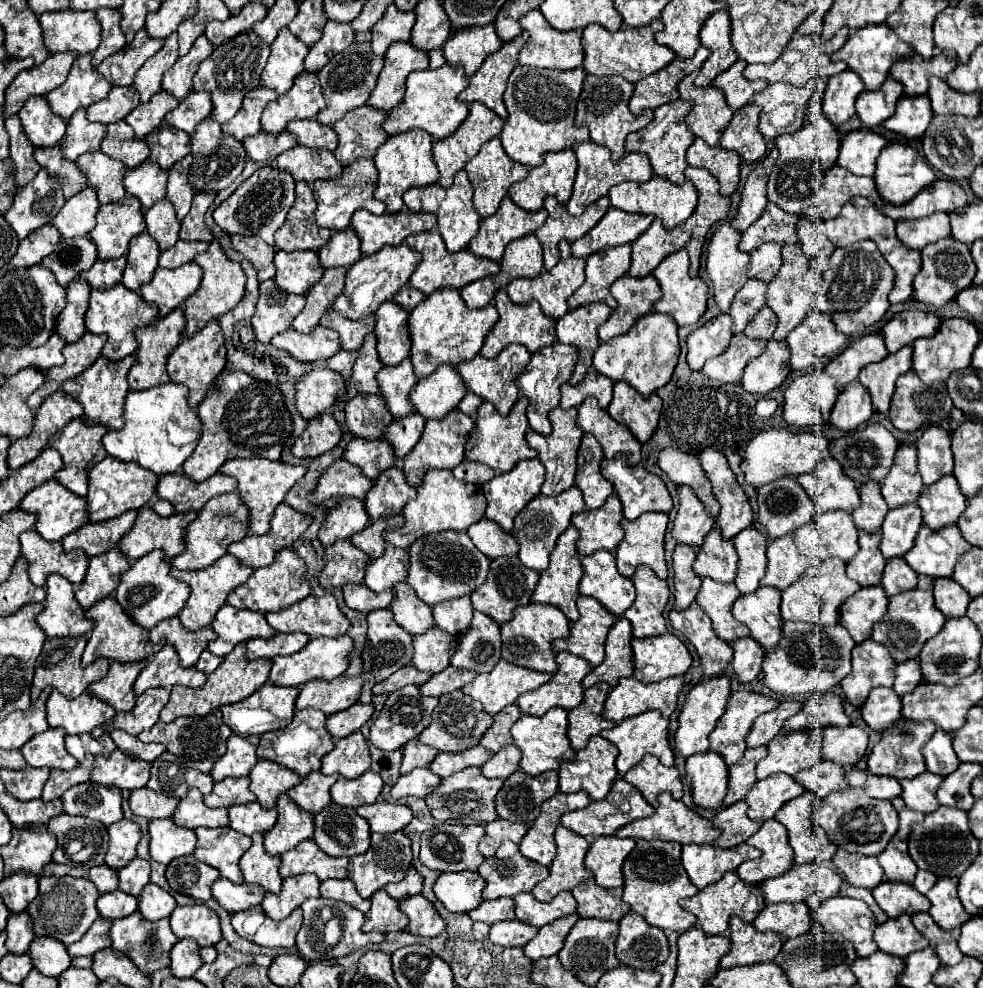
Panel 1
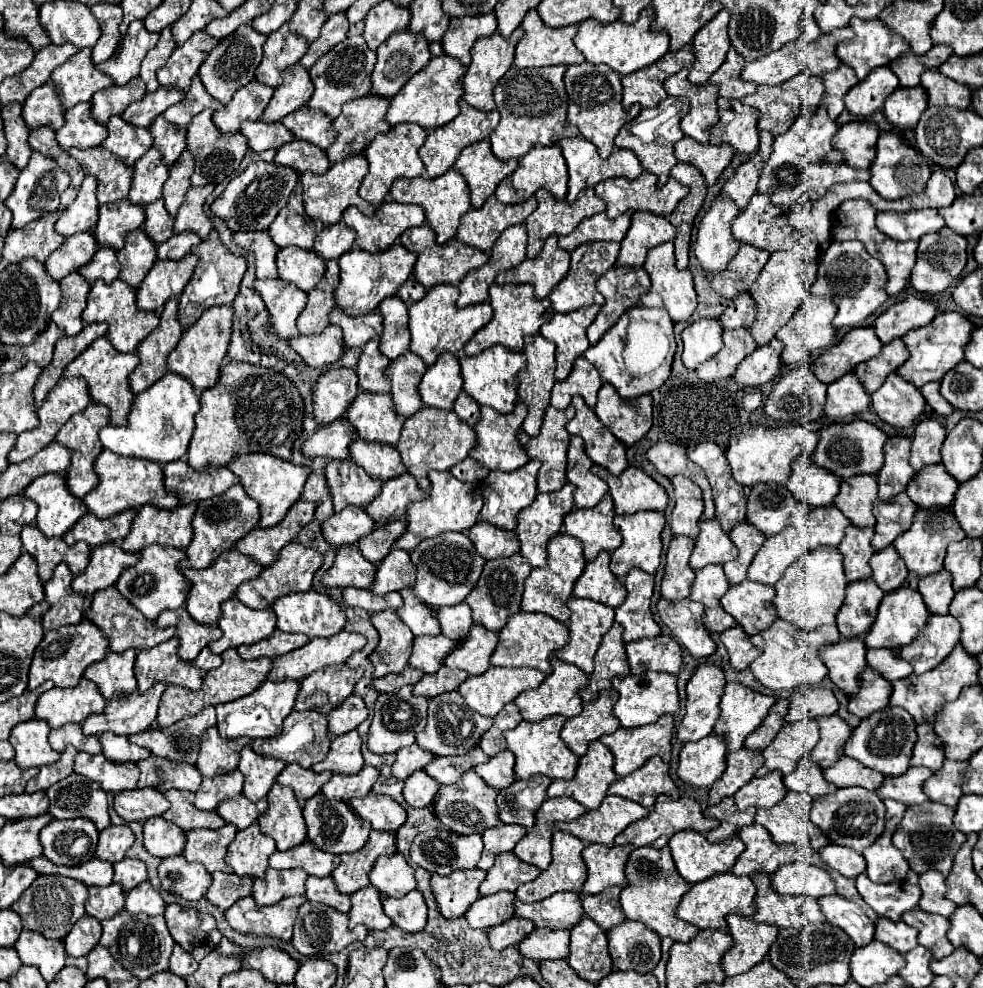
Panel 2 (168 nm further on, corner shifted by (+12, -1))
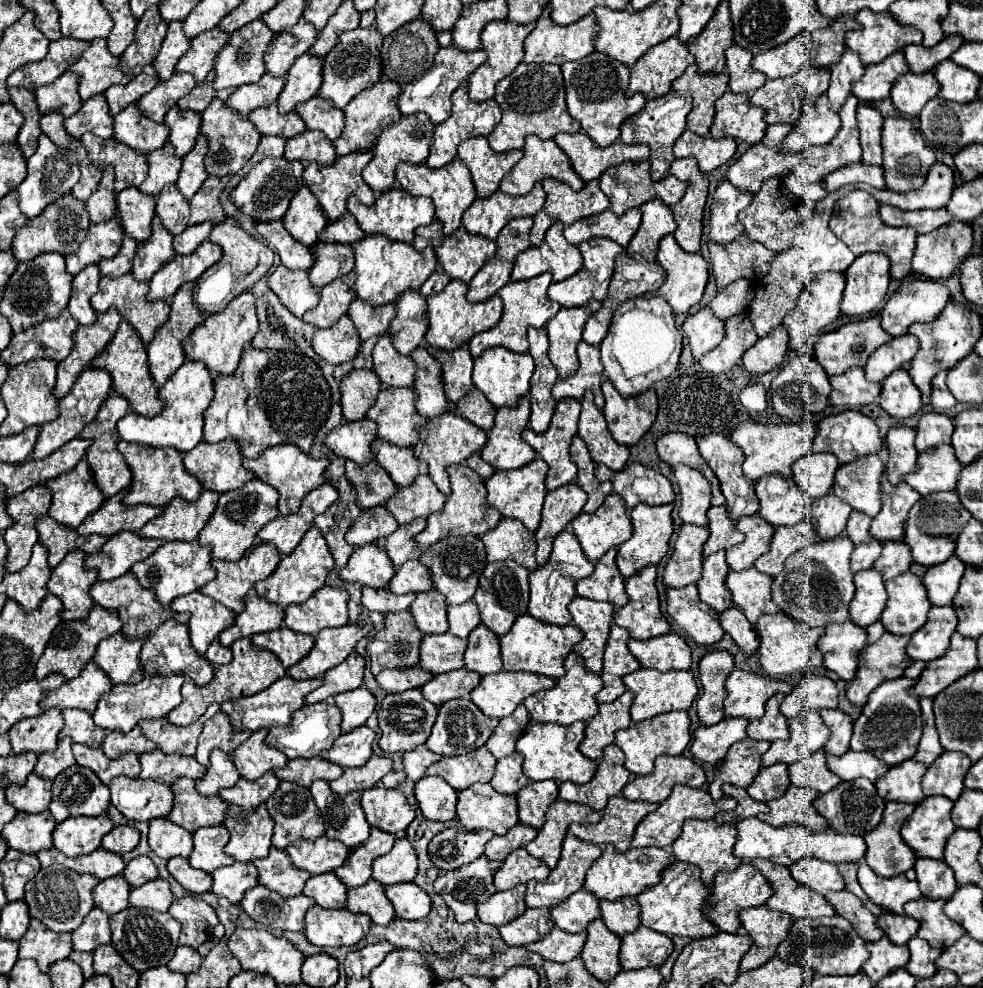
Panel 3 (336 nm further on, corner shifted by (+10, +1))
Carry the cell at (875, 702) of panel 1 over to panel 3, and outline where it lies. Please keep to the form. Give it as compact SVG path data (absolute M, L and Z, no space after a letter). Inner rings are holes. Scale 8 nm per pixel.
M884 632L876 642L866 644L860 654L856 676L848 682L846 690L852 704L862 706L878 684L904 674L904 670L912 664L912 658L906 654L908 640L910 636L892 636L890 632Z

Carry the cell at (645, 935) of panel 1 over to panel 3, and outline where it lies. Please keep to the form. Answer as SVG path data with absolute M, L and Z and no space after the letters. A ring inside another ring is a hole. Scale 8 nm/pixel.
M640 926L622 938L620 964L624 970L640 970L646 966L662 966L672 952L672 940L660 932Z

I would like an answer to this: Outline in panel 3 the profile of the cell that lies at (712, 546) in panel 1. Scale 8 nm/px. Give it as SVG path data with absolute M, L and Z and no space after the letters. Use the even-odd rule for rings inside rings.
M712 506L708 510L708 518L710 518L710 538L704 544L704 556L710 556L712 552L718 550L726 550L732 548L734 544L740 544L742 532L736 530L736 524L728 518L726 514L726 506Z

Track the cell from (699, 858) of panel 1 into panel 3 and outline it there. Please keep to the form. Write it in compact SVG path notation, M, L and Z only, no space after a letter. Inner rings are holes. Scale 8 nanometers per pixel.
M686 820L682 826L682 834L672 844L672 854L676 860L694 864L702 870L702 882L706 886L714 884L714 876L718 870L736 870L742 862L734 856L734 844L736 844L736 828L734 824L716 824L716 820Z

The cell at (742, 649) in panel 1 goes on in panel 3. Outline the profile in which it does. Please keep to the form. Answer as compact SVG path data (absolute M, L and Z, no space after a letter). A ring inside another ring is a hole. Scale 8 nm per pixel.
M730 606L720 614L720 624L722 628L732 636L732 640L746 652L754 654L760 646L760 636L756 634L754 626L748 622L744 616L744 610L738 606Z

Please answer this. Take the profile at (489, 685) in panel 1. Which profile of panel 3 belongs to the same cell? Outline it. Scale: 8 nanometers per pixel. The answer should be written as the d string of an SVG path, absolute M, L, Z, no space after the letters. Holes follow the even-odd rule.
M498 672L482 676L480 686L472 692L472 702L486 714L494 718L506 718L516 710L516 706L538 690L552 688L556 680L530 674L530 672Z

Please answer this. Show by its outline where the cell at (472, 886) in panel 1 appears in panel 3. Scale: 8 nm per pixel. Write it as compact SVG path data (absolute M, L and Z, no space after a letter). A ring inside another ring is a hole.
M480 856L478 860L466 866L444 872L434 882L434 890L446 900L448 908L456 914L456 922L464 924L476 918L476 906L490 900L490 896L496 892L492 884L492 872L496 872L500 864L502 862Z

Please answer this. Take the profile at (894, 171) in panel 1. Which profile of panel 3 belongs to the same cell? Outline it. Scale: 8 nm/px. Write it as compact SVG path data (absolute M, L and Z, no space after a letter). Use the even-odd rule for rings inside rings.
M886 118L882 128L882 148L884 148L884 178L886 186L894 192L908 192L920 188L928 174L928 168L936 162L932 146L924 140L924 136L914 128L908 118Z

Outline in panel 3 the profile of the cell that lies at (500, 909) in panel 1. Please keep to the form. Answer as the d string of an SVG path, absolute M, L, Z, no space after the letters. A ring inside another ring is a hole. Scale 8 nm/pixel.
M516 886L506 892L496 892L488 902L478 906L478 918L484 924L494 924L502 926L512 922L516 916L526 912L526 902L524 902L524 892L526 886Z

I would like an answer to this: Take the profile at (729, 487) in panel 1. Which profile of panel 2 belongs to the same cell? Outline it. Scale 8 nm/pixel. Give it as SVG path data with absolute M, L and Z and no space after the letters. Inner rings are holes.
M704 442L698 444L688 458L706 472L716 504L716 520L724 532L730 532L732 526L742 522L746 516L746 494L744 488L730 476L724 450L712 442Z

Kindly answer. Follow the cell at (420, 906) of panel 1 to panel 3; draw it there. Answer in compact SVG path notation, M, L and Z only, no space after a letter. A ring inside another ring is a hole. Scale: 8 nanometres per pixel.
M414 882L392 884L386 888L386 896L402 920L420 920L430 912L430 896Z

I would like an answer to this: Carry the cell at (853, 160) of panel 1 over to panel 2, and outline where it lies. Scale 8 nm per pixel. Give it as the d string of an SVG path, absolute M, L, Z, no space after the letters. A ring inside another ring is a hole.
M848 122L832 138L834 150L838 150L844 162L854 170L868 170L876 154L878 126L872 122Z

